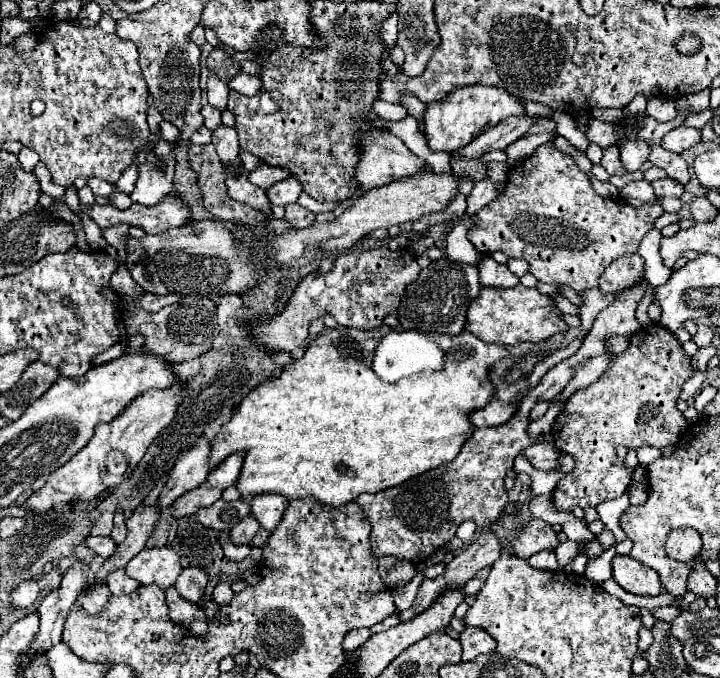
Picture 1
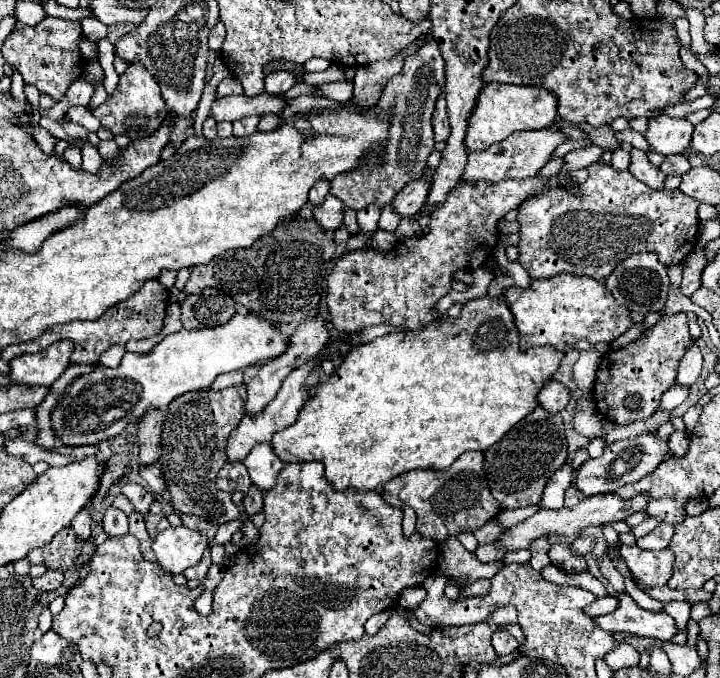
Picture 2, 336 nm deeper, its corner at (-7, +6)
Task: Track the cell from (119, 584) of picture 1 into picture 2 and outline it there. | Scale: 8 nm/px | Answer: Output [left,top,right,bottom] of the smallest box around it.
[103,508,127,538]

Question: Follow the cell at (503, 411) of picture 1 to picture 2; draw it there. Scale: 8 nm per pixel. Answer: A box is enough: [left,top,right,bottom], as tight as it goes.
[537,380,569,412]

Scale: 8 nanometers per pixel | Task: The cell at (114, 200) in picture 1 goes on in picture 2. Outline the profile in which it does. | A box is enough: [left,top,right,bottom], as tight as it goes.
[99,140,119,162]

